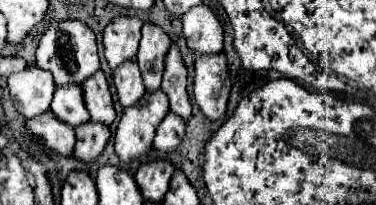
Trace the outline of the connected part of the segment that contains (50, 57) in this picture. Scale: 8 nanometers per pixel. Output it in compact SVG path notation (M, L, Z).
M66 20L66 22L52 22L36 50L36 62L42 70L52 72L56 86L72 86L72 84L82 84L90 76L94 76L100 70L100 60L98 60L98 46L96 46L96 36L94 32L78 22L78 20Z

